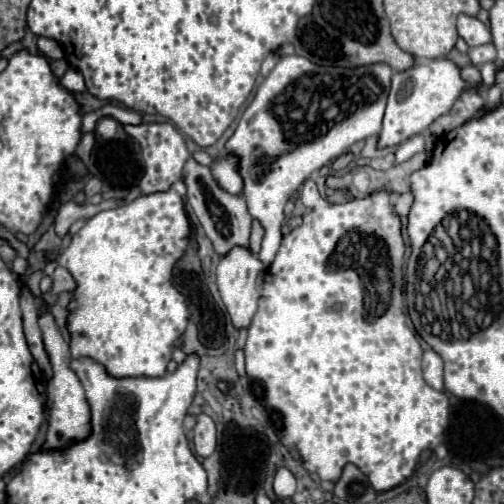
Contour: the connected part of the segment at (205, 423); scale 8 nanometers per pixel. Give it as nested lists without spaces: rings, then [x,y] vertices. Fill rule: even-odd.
[[[197,414],[197,424],[193,428],[195,452],[203,458],[215,452],[215,422],[207,414]]]

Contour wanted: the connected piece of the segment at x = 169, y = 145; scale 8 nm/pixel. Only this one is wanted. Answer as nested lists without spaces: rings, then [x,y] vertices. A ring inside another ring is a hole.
[[[139,124],[139,126],[125,126],[125,132],[139,144],[141,148],[141,162],[145,168],[145,174],[139,182],[141,194],[155,194],[155,192],[167,192],[173,182],[181,180],[183,166],[189,160],[189,150],[183,142],[183,136],[169,124]]]

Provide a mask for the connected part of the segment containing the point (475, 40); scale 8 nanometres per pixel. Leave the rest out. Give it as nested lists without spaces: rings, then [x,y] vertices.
[[[461,14],[457,18],[457,32],[467,42],[467,46],[483,46],[483,44],[491,42],[489,28],[473,16]]]

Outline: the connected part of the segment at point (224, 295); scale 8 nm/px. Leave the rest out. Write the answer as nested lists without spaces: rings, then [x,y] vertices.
[[[233,248],[227,256],[221,258],[217,266],[217,286],[221,300],[231,316],[231,322],[237,330],[245,330],[251,326],[251,318],[255,316],[257,310],[257,274],[261,272],[263,264],[245,248]]]

